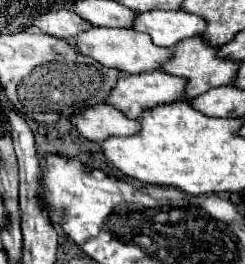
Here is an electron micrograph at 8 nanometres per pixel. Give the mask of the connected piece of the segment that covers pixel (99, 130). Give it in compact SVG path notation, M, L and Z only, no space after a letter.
M110 105L88 107L72 115L70 121L82 137L98 143L112 135L134 135L134 131L138 131L138 121L130 121Z

